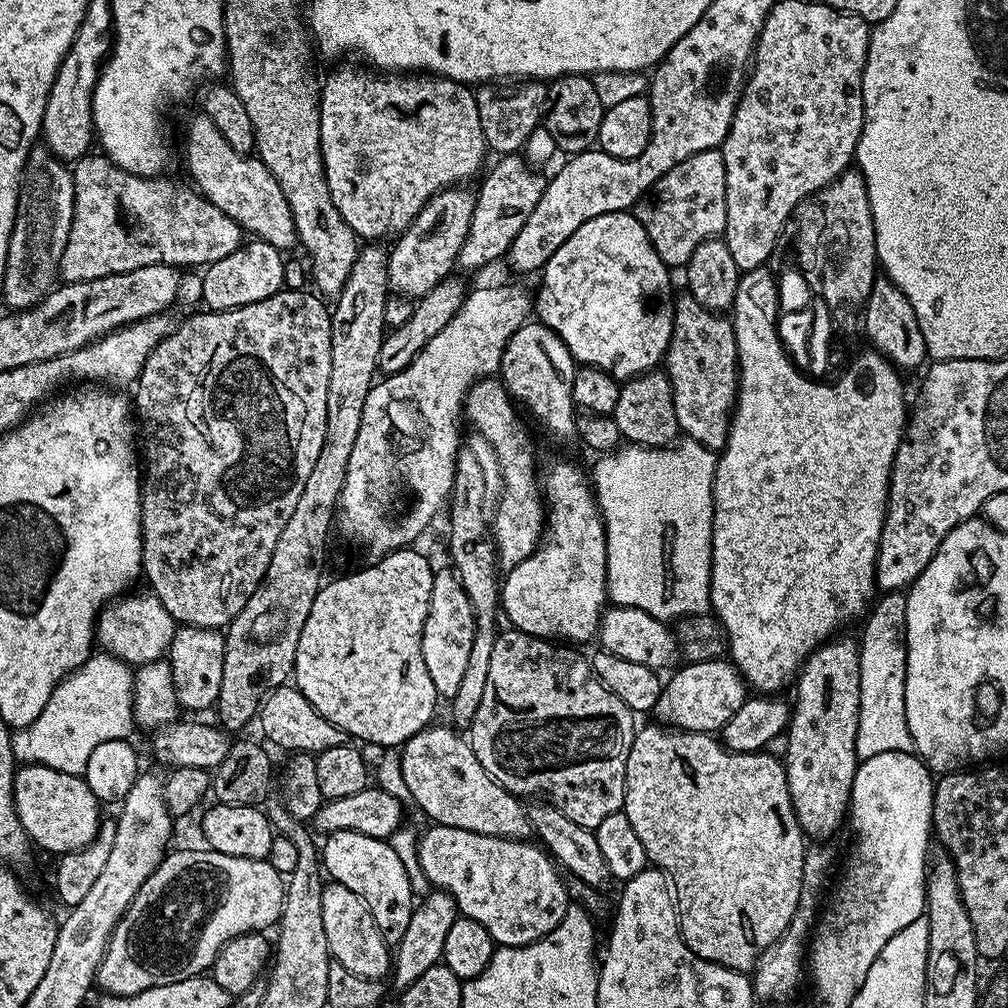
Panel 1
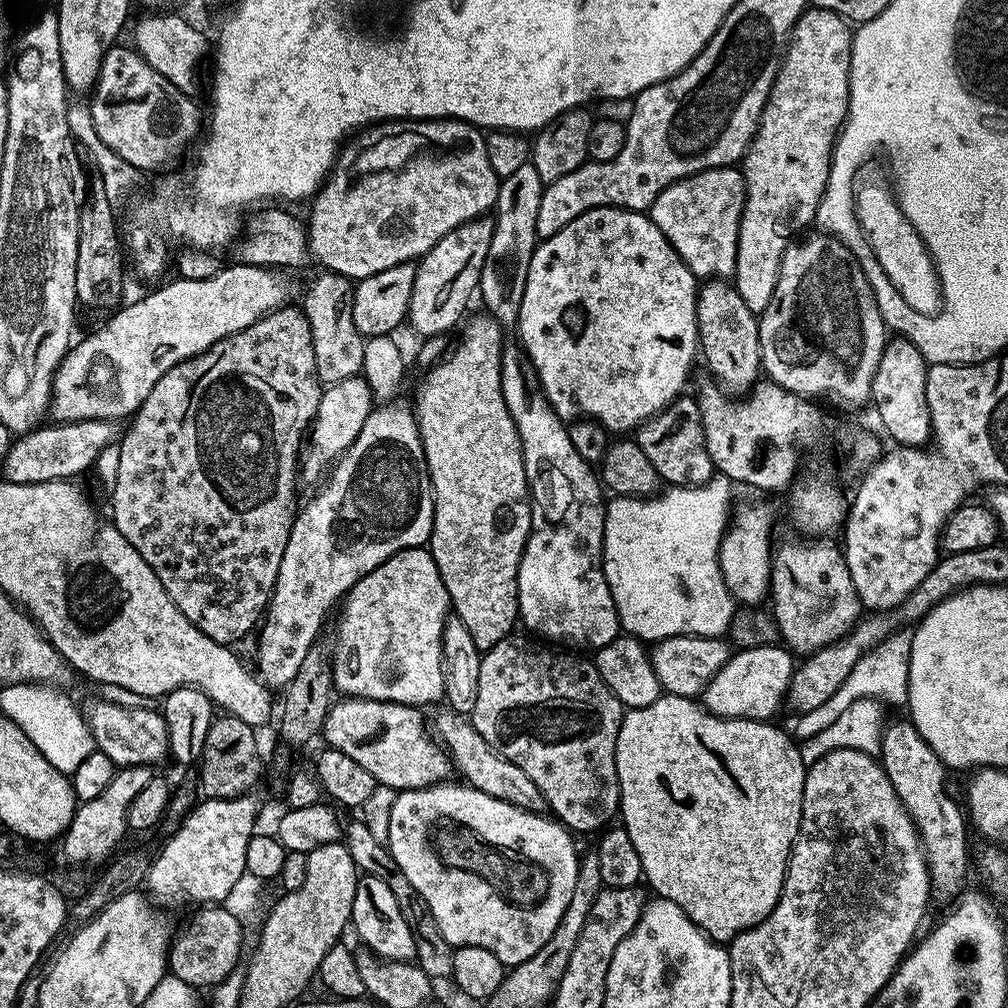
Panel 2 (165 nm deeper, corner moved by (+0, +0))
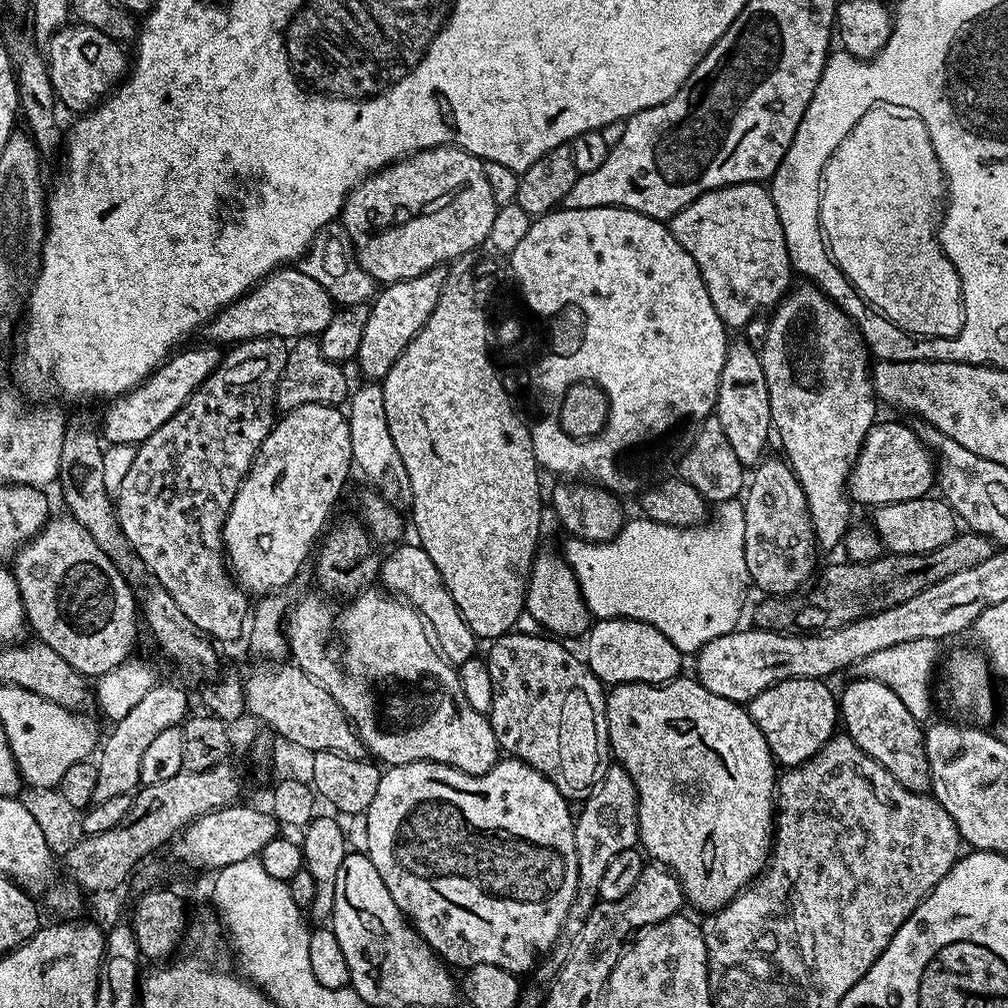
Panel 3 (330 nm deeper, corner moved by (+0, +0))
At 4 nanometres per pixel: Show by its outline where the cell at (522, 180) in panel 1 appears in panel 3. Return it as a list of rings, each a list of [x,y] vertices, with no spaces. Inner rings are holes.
[[[443,267],[431,268],[418,278],[399,280],[379,289],[378,295],[371,301],[366,330],[362,330],[362,342],[354,357],[355,363],[360,363],[361,370],[368,375],[365,377],[369,381],[383,381],[390,366],[394,366],[394,362],[404,353],[405,346],[422,330],[434,306],[438,306],[445,279]]]

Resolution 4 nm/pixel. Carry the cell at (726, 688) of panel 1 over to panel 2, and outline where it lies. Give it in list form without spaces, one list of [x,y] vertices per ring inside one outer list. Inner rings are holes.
[[[780,644],[733,651],[726,666],[722,666],[722,670],[718,670],[718,674],[714,674],[714,678],[710,678],[704,688],[702,703],[709,712],[724,716],[727,720],[743,718],[771,721],[772,715],[780,707],[785,707],[793,667],[793,653]]]

